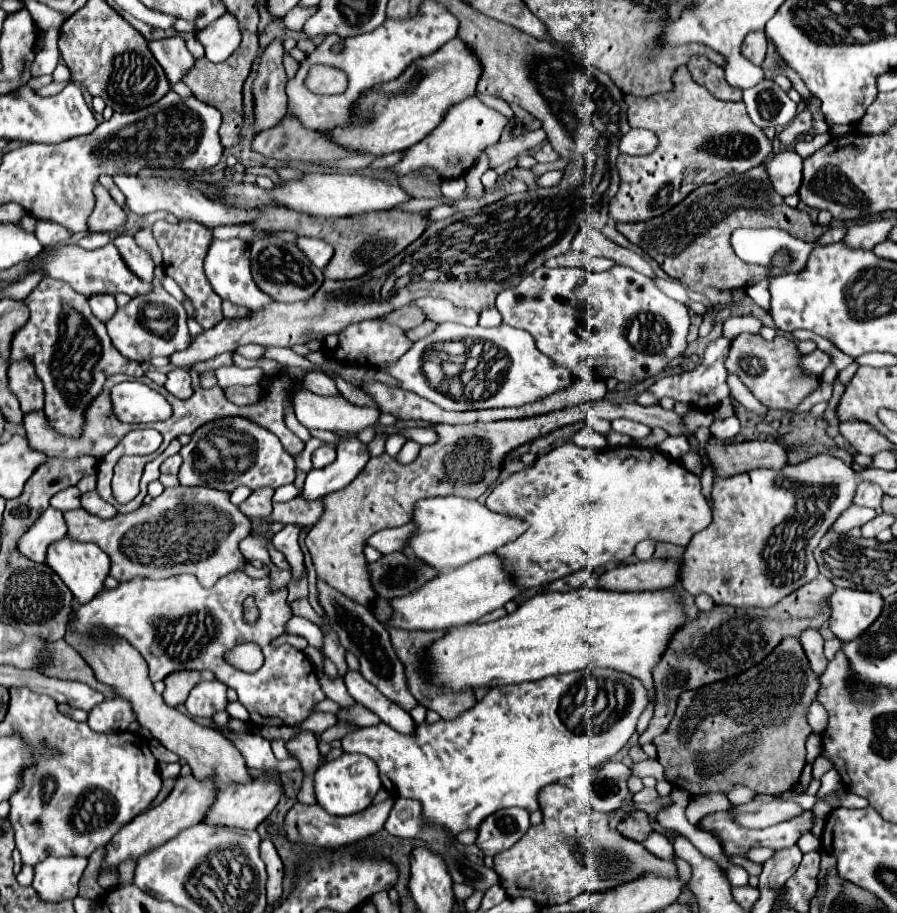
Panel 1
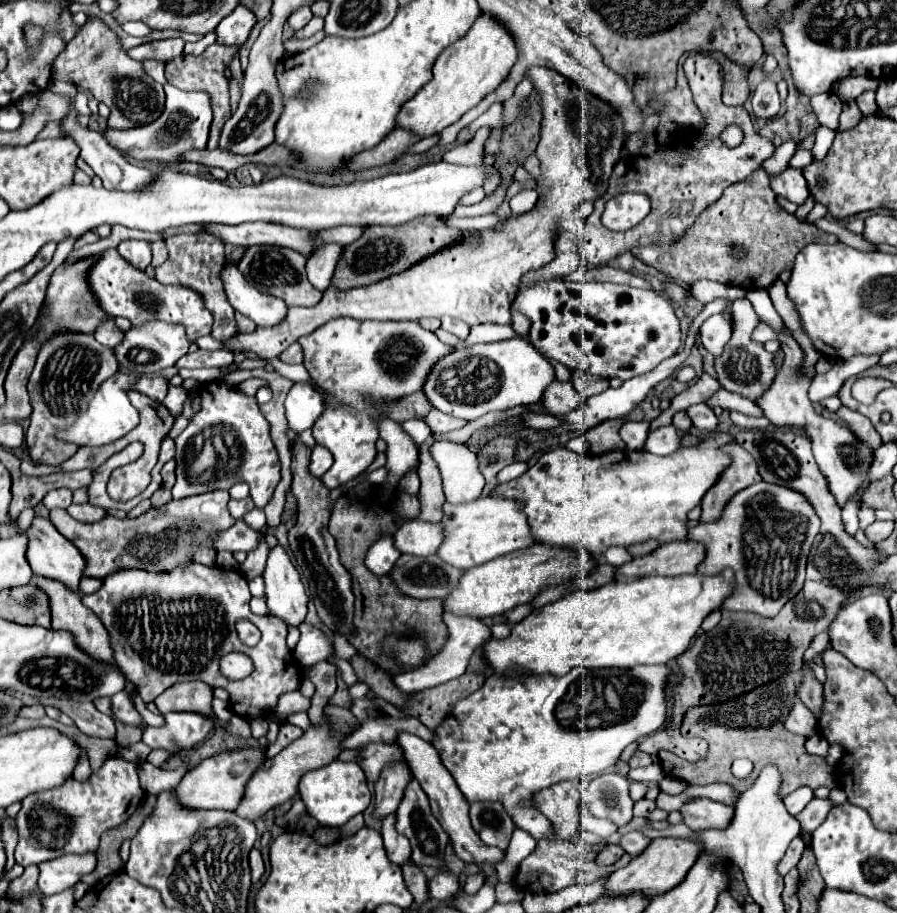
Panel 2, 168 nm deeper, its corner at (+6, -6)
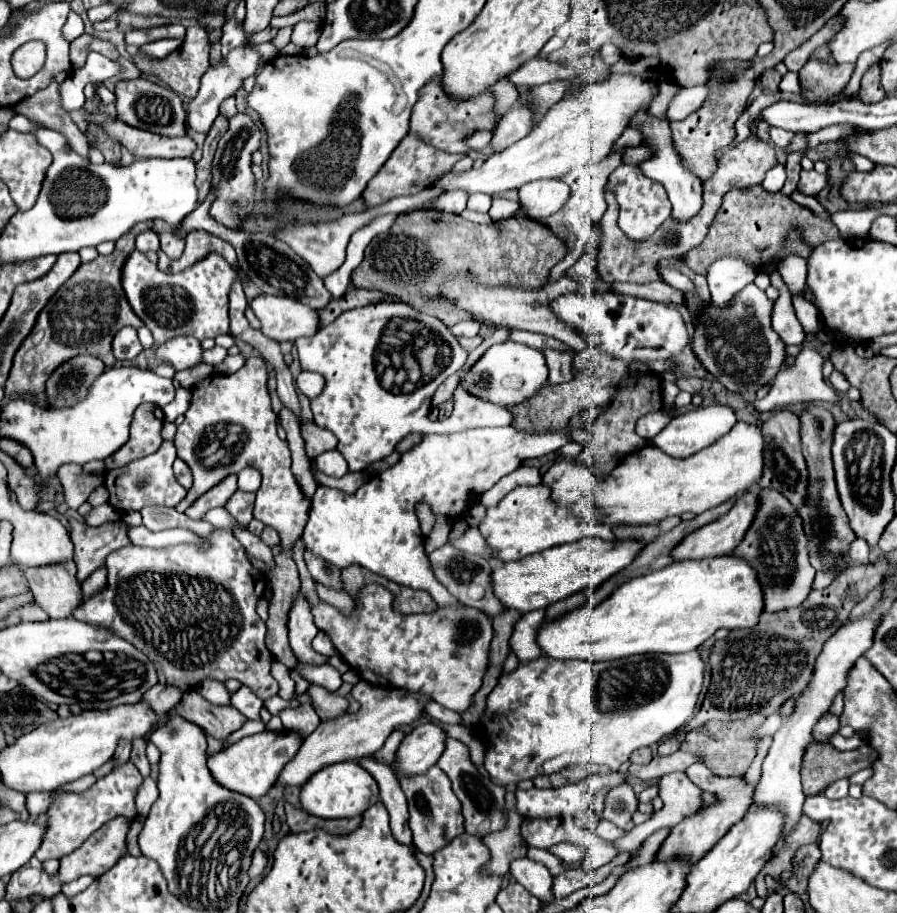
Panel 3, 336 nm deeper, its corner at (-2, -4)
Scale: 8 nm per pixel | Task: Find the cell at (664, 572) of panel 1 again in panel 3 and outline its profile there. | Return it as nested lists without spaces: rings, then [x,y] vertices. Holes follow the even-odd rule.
[[[747,491],[743,495],[737,497],[735,505],[725,513],[721,515],[717,521],[693,531],[691,535],[687,535],[673,551],[671,551],[671,557],[675,561],[685,561],[685,559],[705,559],[705,557],[719,557],[719,555],[729,555],[733,553],[733,549],[741,543],[741,539],[745,537],[745,531],[751,527],[753,519],[755,519],[755,513],[759,509],[759,497],[755,491]]]

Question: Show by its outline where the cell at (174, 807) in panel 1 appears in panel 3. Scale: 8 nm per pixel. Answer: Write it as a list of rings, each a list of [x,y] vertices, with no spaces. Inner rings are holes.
[[[263,731],[257,735],[243,737],[237,743],[225,747],[221,753],[209,757],[207,767],[209,767],[209,771],[213,771],[213,777],[221,785],[225,785],[227,789],[233,789],[237,793],[245,793],[247,797],[253,797],[253,799],[259,799],[277,781],[283,767],[295,757],[301,743],[303,743],[303,737],[297,733]]]

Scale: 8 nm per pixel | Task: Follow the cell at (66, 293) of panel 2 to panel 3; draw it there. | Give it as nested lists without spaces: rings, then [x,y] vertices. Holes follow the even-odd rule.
[[[137,223],[125,237],[117,241],[115,251],[109,257],[99,255],[95,261],[81,265],[81,269],[77,269],[77,273],[73,273],[73,277],[61,285],[55,297],[49,299],[49,303],[39,313],[31,333],[13,357],[13,367],[5,381],[5,397],[43,393],[51,373],[63,361],[69,361],[77,355],[93,355],[101,359],[105,367],[115,365],[117,359],[111,351],[113,335],[125,325],[135,329],[143,325],[143,321],[131,309],[121,287],[121,269],[127,257],[135,251],[135,237],[145,229],[149,229],[147,223]]]

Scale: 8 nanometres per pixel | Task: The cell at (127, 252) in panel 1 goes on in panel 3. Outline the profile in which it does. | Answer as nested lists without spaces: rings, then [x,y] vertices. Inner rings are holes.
[[[153,229],[141,233],[141,235],[137,237],[137,249],[143,251],[143,253],[149,251],[149,249],[157,251],[157,249],[159,249],[159,235],[157,235]]]

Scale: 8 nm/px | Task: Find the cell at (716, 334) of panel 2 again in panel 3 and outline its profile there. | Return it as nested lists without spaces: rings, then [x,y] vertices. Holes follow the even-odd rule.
[[[723,255],[715,259],[707,269],[707,283],[713,303],[717,307],[729,305],[733,293],[743,289],[747,283],[753,283],[757,273],[759,271],[741,255]]]

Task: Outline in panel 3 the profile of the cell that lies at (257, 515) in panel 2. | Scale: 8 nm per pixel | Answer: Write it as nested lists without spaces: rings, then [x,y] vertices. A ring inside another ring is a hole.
[[[223,507],[207,511],[201,519],[207,521],[207,523],[211,523],[213,527],[221,527],[221,529],[233,529],[233,527],[237,527],[237,523],[233,521],[233,517]]]

